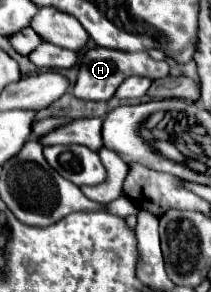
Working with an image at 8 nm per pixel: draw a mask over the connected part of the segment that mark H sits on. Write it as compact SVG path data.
M93 47L93 49L85 51L79 59L79 75L73 85L73 95L83 101L107 101L113 97L117 85L121 85L121 81L131 75L161 79L161 77L169 75L169 65L167 65L167 61L151 59L147 51L125 53L125 51L107 49L107 47Z

